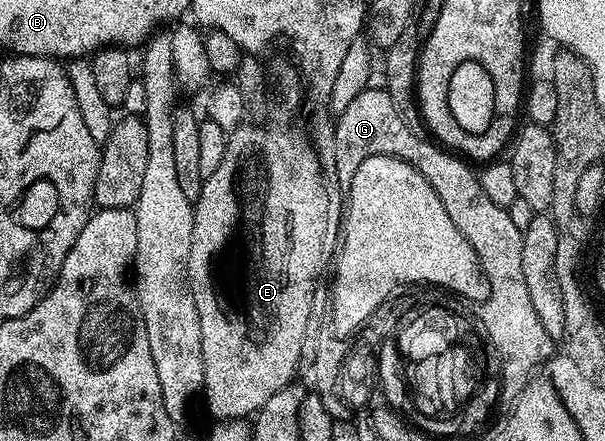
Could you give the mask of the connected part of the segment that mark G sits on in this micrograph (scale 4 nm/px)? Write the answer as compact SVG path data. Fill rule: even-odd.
M365 88L350 103L348 110L337 113L336 120L338 125L332 138L337 142L336 178L342 185L349 185L360 162L373 156L394 156L408 162L425 178L428 186L436 190L436 198L444 202L448 218L452 218L456 230L460 230L460 234L468 238L472 250L476 250L490 287L490 297L482 301L486 305L486 324L482 328L490 328L490 336L494 336L495 344L503 352L496 360L501 391L511 392L511 397L516 398L529 382L532 372L541 368L556 352L556 344L550 340L548 330L544 330L540 318L536 318L528 285L524 282L524 261L520 258L522 229L513 224L507 209L496 206L496 202L491 202L488 194L484 194L478 172L470 169L473 167L461 155L439 146L425 135L408 130L408 122L400 118L385 89Z

